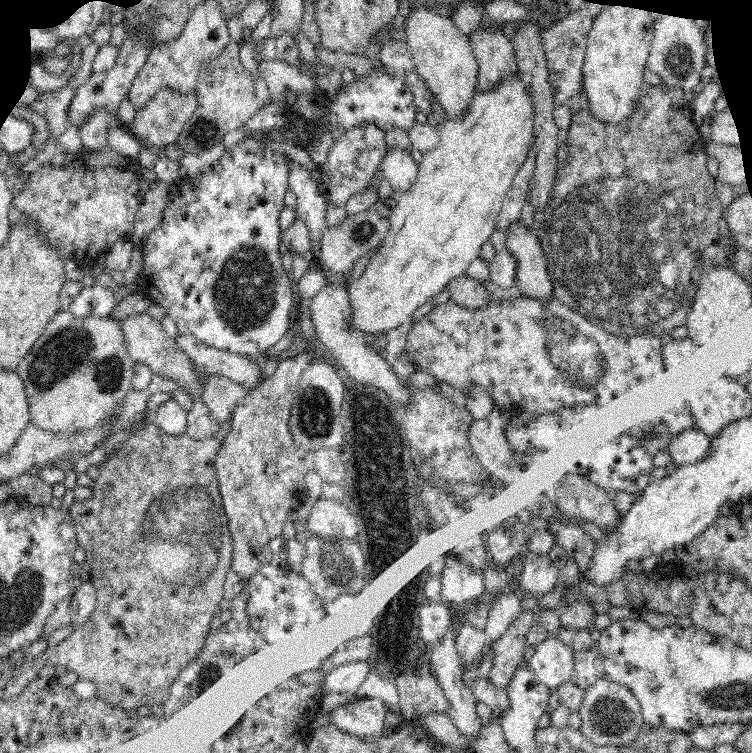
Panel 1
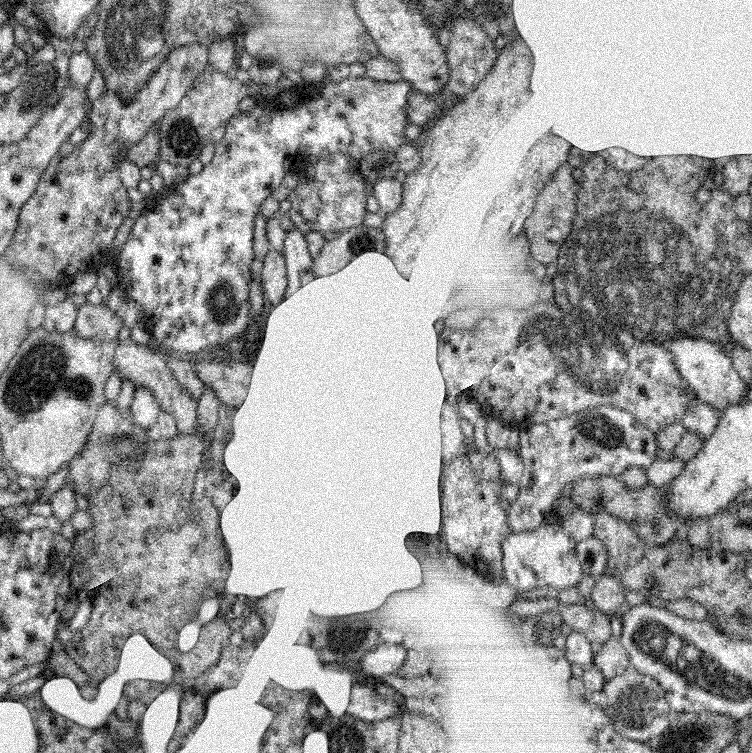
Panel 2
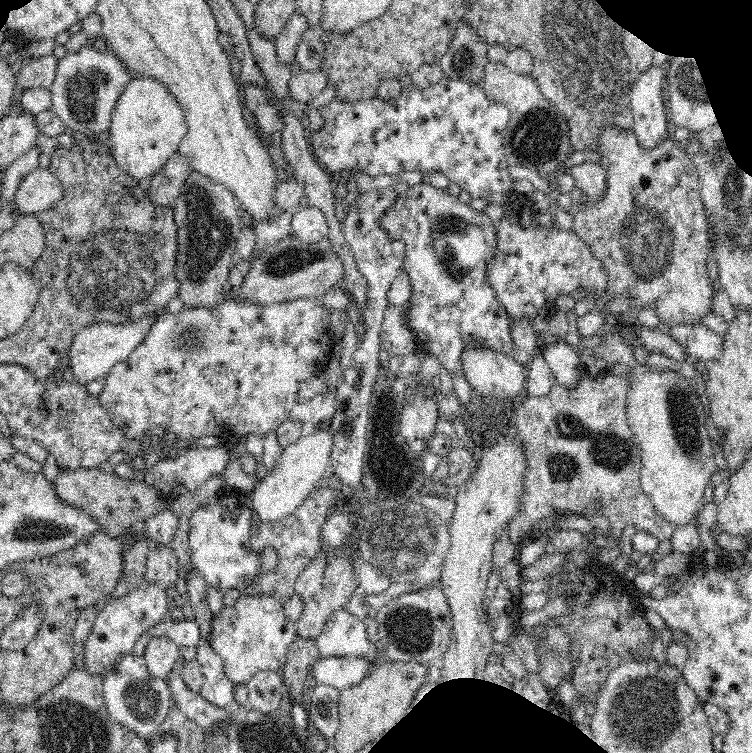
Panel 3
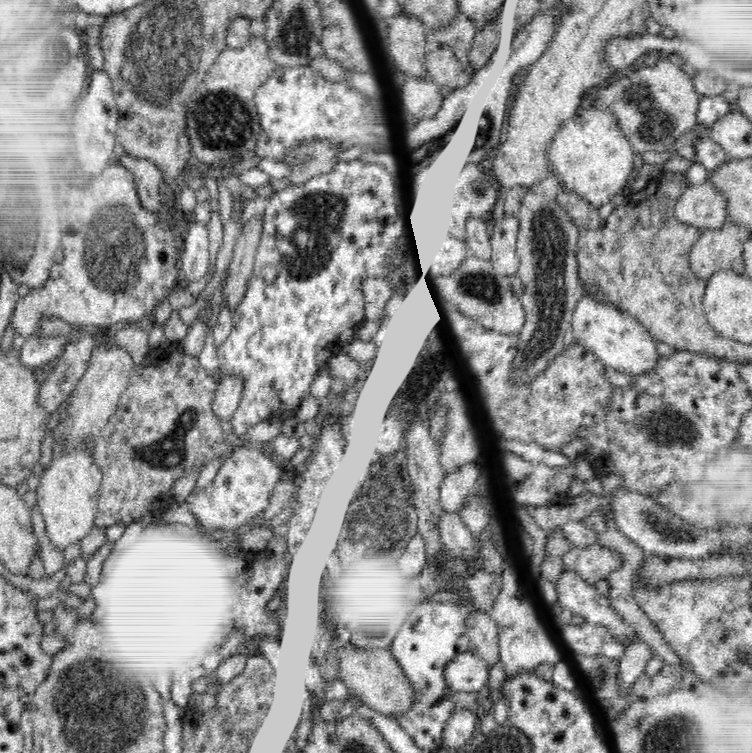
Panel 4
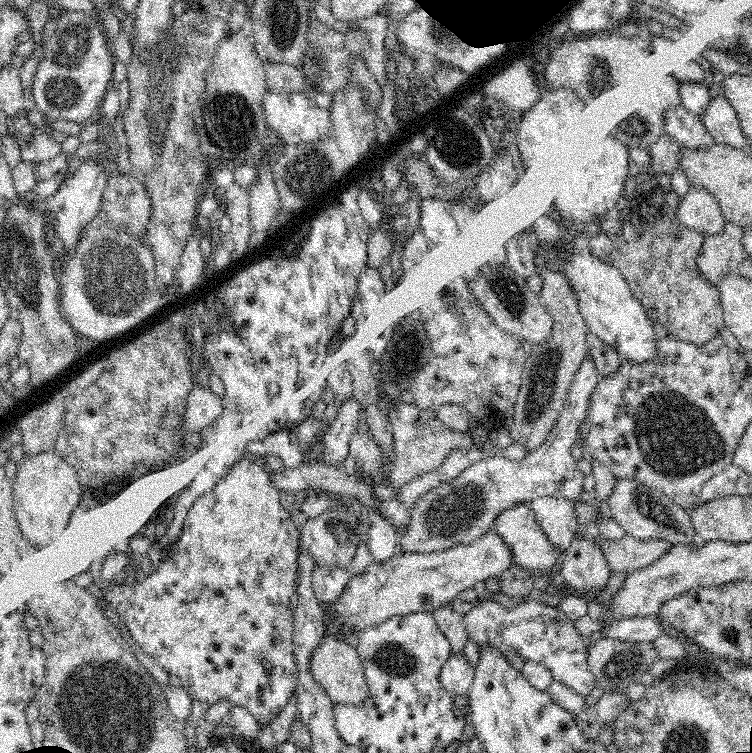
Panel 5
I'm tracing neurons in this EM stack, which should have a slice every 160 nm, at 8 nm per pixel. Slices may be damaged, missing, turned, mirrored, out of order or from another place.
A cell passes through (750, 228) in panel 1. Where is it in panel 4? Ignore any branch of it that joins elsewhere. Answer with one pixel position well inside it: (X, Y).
(716, 250)

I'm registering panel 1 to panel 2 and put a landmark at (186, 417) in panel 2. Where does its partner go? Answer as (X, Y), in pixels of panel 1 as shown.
(210, 409)

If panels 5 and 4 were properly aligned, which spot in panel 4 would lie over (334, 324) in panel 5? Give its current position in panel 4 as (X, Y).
(351, 326)

